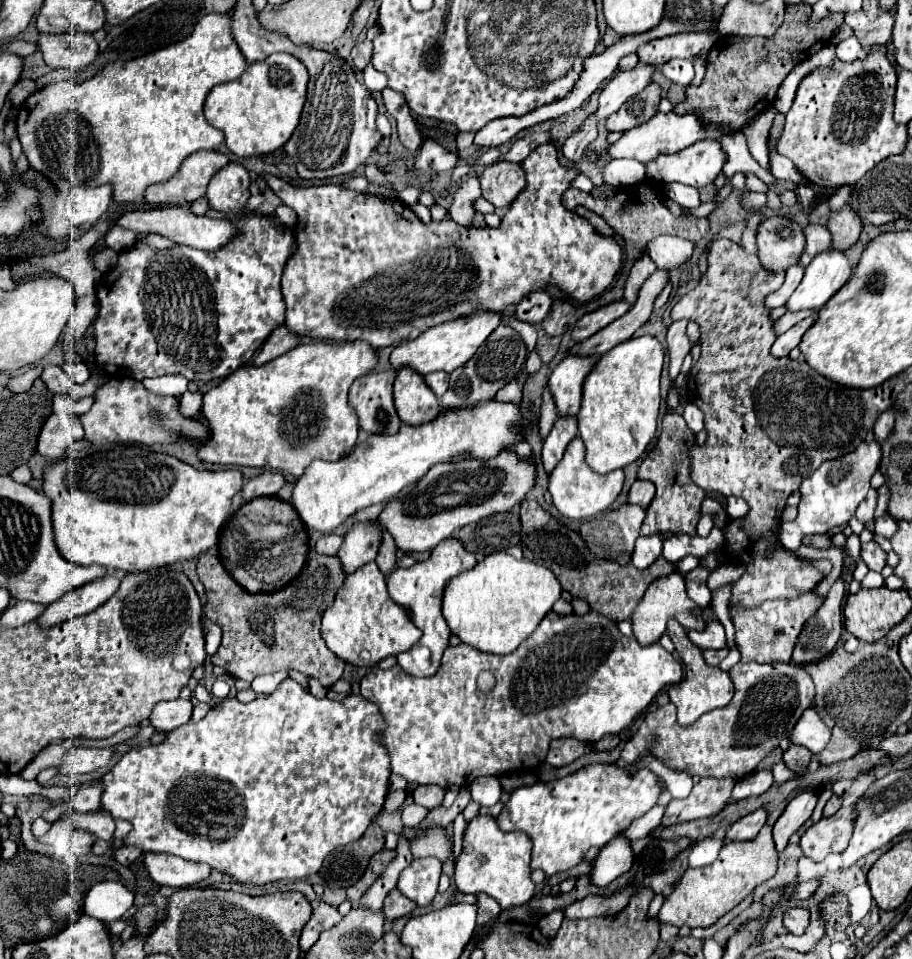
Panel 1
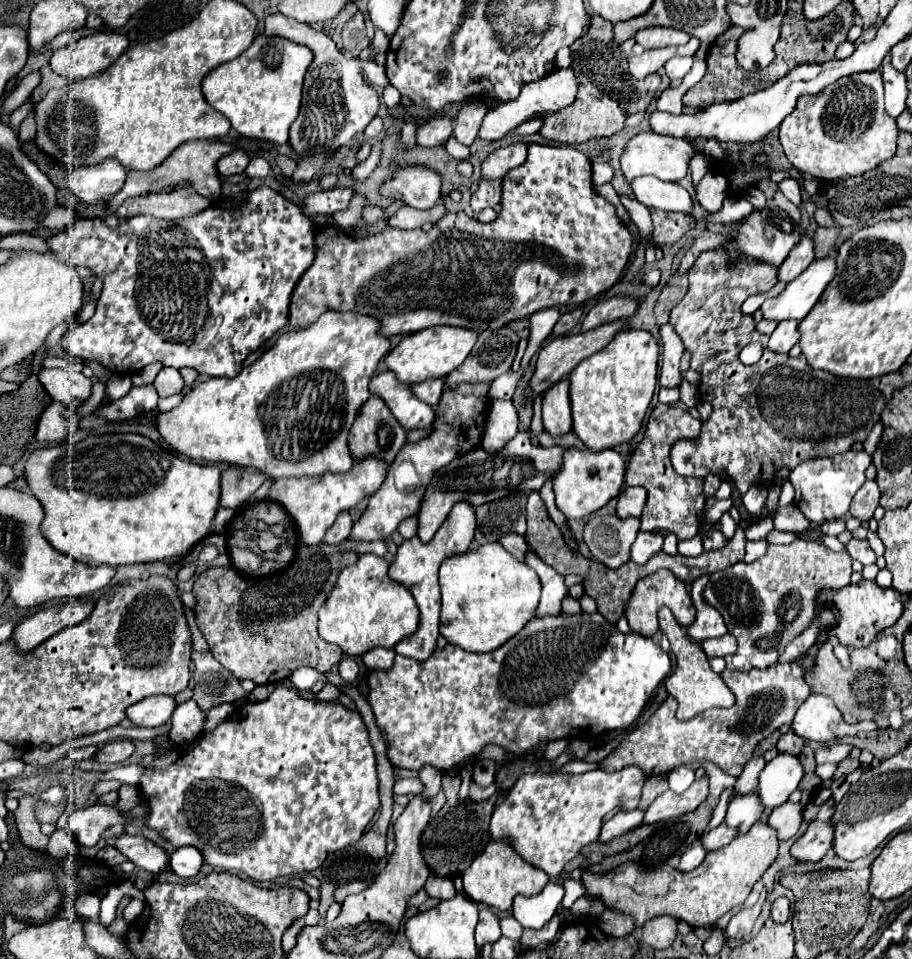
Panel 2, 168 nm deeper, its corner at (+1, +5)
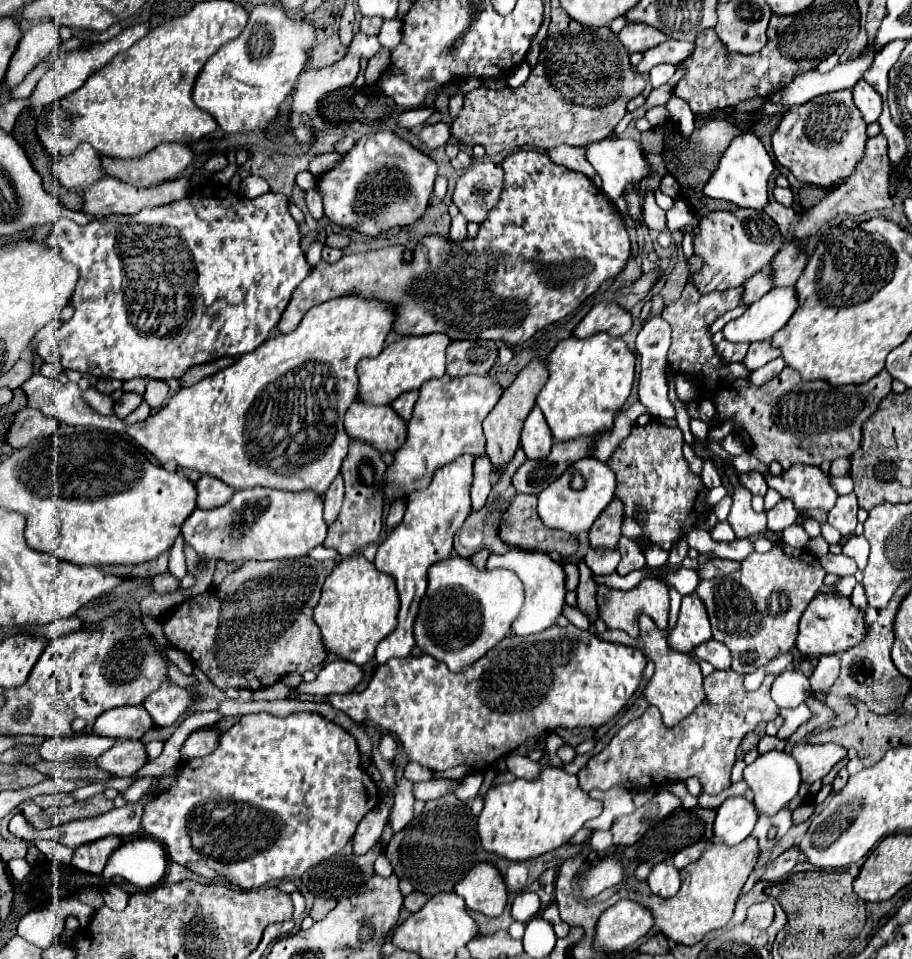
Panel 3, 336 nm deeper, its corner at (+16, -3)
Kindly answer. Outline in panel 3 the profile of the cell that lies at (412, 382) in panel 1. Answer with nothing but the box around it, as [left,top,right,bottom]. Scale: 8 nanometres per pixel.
[344,400,406,452]

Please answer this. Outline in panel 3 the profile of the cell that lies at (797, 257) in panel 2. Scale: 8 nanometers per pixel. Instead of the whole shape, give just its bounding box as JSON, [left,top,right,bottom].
[744,268,772,304]

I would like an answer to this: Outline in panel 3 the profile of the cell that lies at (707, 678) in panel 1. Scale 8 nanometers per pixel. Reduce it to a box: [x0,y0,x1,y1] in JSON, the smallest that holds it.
[640,614,704,728]

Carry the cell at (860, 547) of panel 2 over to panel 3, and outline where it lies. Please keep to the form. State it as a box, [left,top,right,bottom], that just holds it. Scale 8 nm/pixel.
[820,554,858,576]

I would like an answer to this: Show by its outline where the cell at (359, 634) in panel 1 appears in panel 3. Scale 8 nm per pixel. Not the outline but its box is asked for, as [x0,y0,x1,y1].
[314,554,400,666]

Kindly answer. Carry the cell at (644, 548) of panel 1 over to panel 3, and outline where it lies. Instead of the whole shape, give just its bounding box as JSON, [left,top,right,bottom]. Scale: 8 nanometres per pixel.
[616,536,646,576]

